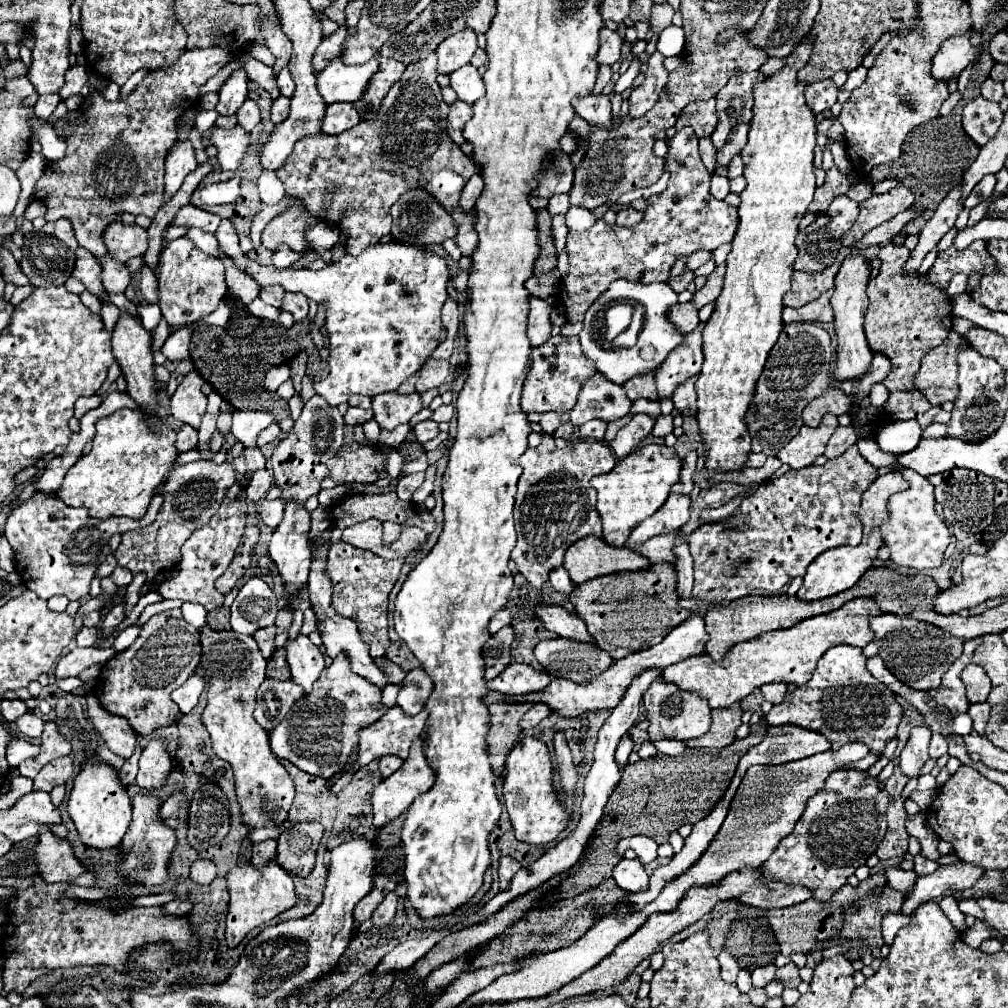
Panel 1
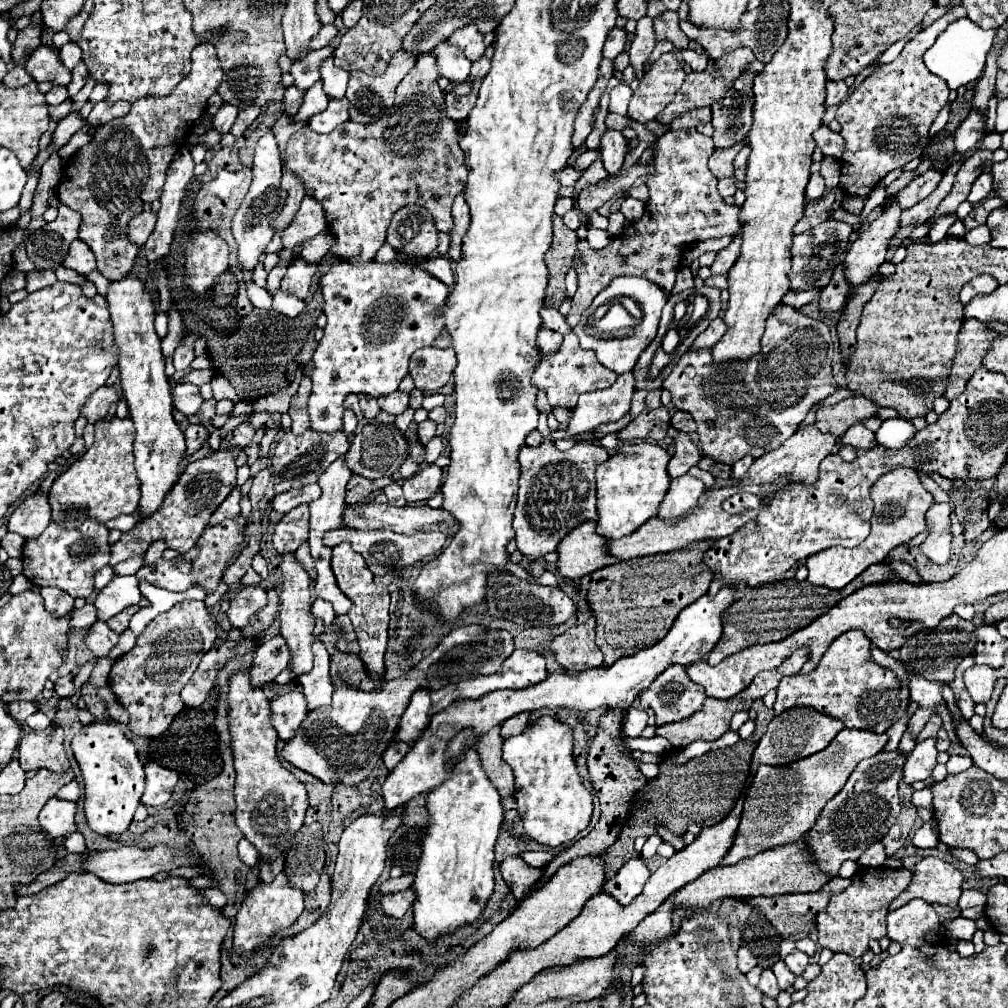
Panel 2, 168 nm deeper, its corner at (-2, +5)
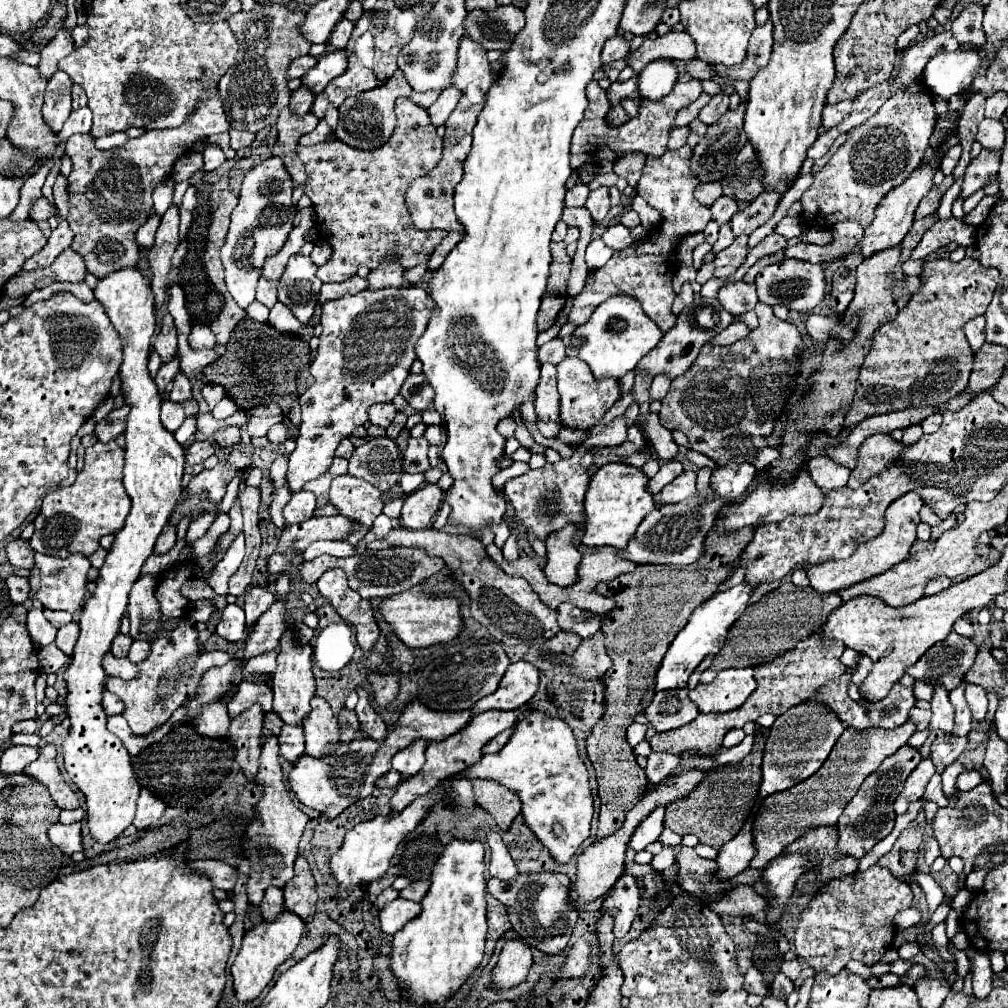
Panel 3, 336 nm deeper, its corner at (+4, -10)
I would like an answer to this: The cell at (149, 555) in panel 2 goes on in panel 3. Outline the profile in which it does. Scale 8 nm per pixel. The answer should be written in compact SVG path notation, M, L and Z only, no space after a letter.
M165 527L165 531L159 535L159 539L157 539L157 543L155 543L155 547L153 547L153 553L155 555L165 555L173 545L175 545L175 527Z

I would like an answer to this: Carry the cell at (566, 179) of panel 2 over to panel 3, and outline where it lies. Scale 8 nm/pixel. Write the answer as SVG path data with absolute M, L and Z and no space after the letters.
M577 183L571 189L567 189L565 199L563 199L563 205L565 207L583 207L585 201L587 201L587 195L589 195L589 185Z

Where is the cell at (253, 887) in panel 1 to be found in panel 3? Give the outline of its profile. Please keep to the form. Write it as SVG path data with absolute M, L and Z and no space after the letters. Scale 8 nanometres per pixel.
M283 911L281 915L275 917L275 921L261 921L253 929L245 931L239 955L235 957L235 963L231 967L235 993L239 1001L251 1001L267 987L267 983L273 979L275 969L285 959L289 959L295 947L299 945L303 929L305 929L303 919L297 919L297 915L291 911Z

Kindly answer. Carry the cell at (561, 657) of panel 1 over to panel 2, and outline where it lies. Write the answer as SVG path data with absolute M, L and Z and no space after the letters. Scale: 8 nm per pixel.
M591 616L589 622L569 628L551 642L551 650L557 662L567 672L575 674L603 664L603 652L595 644L595 626L595 616Z

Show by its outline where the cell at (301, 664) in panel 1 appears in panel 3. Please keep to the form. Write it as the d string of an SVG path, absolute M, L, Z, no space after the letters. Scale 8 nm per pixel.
M315 695L311 701L311 713L303 719L303 735L307 743L307 753L313 757L321 757L331 749L327 743L339 741L339 729L335 723L335 715L331 705L321 697Z

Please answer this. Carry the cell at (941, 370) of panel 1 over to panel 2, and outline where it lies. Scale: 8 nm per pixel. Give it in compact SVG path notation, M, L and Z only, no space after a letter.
M967 318L963 322L963 328L959 332L957 358L951 366L951 378L947 380L947 400L959 396L965 390L969 378L975 374L975 370L983 366L983 356L987 354L987 348L991 348L995 336L999 336L999 332L991 330L987 322L975 318Z

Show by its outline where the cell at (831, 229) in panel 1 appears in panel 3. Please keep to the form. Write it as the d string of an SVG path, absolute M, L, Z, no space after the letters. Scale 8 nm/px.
M783 259L775 263L775 265L765 267L757 275L755 285L757 285L757 295L759 295L761 303L783 305L783 307L787 307L791 311L805 313L805 311L815 309L823 301L823 297L825 297L823 263L811 265L811 263L807 263L807 261L801 259Z

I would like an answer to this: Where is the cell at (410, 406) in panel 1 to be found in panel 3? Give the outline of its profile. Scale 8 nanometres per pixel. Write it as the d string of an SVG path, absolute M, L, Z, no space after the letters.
M381 403L381 405L373 405L369 409L369 421L373 425L379 425L379 427L389 427L389 423L393 421L395 417L395 407L393 403Z

